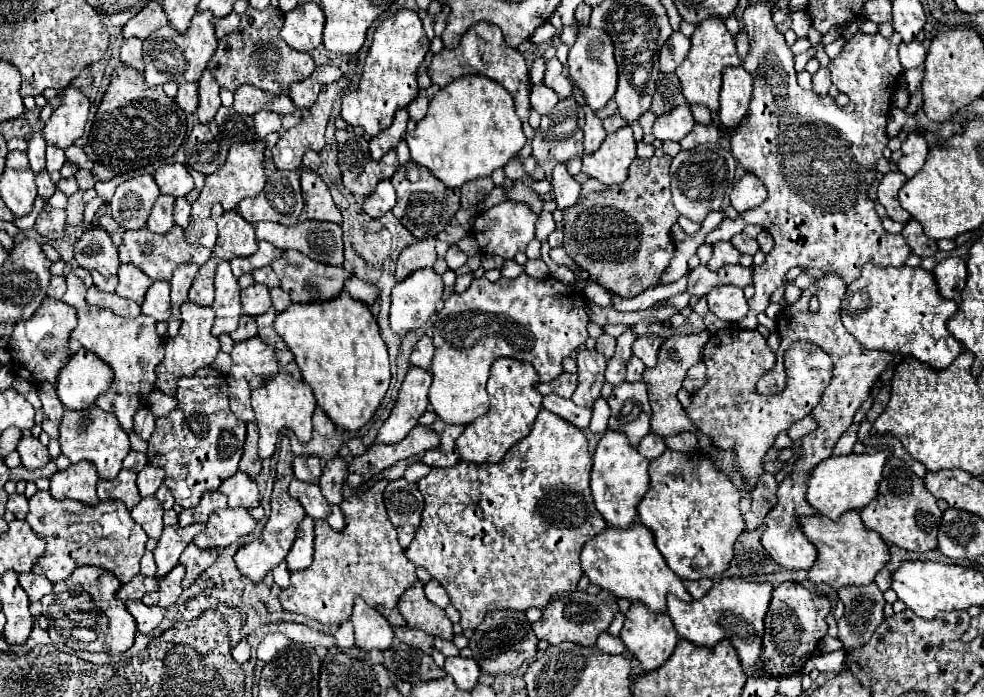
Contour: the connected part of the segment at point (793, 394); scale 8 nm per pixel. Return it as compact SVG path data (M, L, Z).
M733 328L731 334L711 334L703 348L703 362L707 364L707 382L691 394L687 416L699 432L711 438L713 446L735 452L735 468L743 478L747 498L751 498L757 480L765 472L763 456L773 446L777 434L789 430L793 422L811 414L819 404L819 398L833 374L831 358L811 342L795 342L785 352L787 386L775 396L755 394L757 380L775 366L775 354L757 330Z

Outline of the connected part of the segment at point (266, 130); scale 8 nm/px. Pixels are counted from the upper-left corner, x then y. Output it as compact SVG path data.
M263 110L263 112L257 112L253 118L255 118L255 132L257 132L259 138L265 138L271 132L277 132L277 134L283 132L281 116L275 114L275 112Z

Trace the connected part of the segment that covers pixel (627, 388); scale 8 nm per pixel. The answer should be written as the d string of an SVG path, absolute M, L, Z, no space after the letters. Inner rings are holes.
M623 382L615 386L607 404L611 408L609 430L623 432L631 446L637 446L639 440L651 432L651 406L647 398L647 386L643 382Z

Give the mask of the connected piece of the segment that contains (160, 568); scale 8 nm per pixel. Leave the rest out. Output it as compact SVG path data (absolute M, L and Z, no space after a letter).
M191 524L187 528L181 526L165 526L163 534L157 542L157 548L153 550L155 562L157 562L157 578L163 578L167 572L171 572L179 564L179 556L183 548L201 532L205 530L205 524Z

